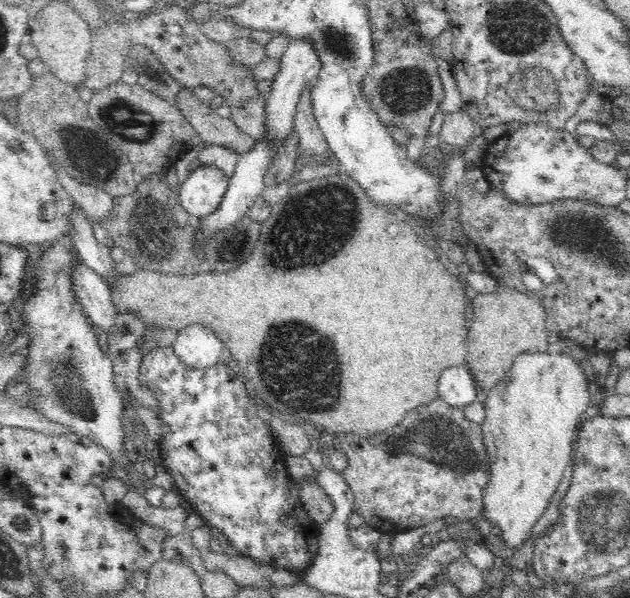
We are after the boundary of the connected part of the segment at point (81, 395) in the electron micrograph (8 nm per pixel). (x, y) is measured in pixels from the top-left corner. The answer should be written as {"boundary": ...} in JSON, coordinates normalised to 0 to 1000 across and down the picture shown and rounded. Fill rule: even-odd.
{"boundary":[[[103,388],[98,396],[76,408],[62,431],[62,441],[56,448],[57,472],[52,495],[46,502],[35,503],[38,510],[32,512],[37,552],[40,552],[35,557],[48,565],[46,590],[40,594],[40,605],[30,622],[32,632],[35,635],[41,632],[41,640],[51,652],[48,659],[51,674],[44,676],[46,681],[71,694],[81,706],[108,712],[116,724],[154,739],[179,764],[183,778],[194,779],[203,788],[208,771],[195,747],[198,722],[192,704],[197,684],[194,664],[179,637],[179,604],[160,584],[148,547],[141,542],[143,533],[121,498],[114,462],[122,441],[129,440],[122,428],[122,420],[116,416],[116,396],[113,390]]]}

